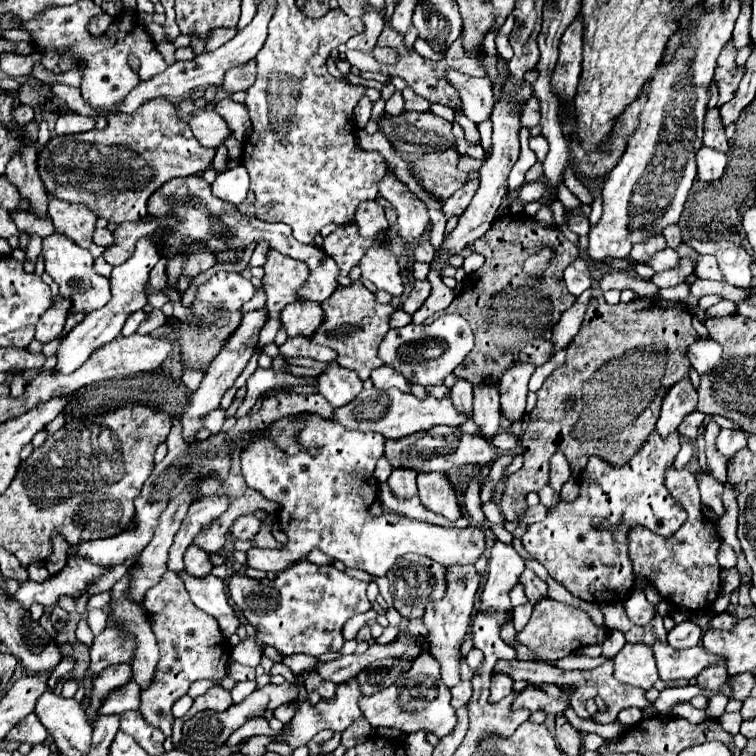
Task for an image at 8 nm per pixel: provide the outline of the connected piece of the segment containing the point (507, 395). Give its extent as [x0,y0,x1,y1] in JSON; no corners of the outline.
[499,362,535,422]

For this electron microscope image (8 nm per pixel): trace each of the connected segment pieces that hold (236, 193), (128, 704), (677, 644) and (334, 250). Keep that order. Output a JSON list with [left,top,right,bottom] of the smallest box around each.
[[213,164,249,206],[99,680,141,716],[667,620,701,648],[323,226,375,276]]

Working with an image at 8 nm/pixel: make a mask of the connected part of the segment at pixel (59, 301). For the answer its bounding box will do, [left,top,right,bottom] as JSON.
[35,296,71,344]

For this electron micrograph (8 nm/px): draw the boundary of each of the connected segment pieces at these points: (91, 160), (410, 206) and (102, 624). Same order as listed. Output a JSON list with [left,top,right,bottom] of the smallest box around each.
[[39,84,215,224],[379,176,429,248],[87,609,107,635]]

